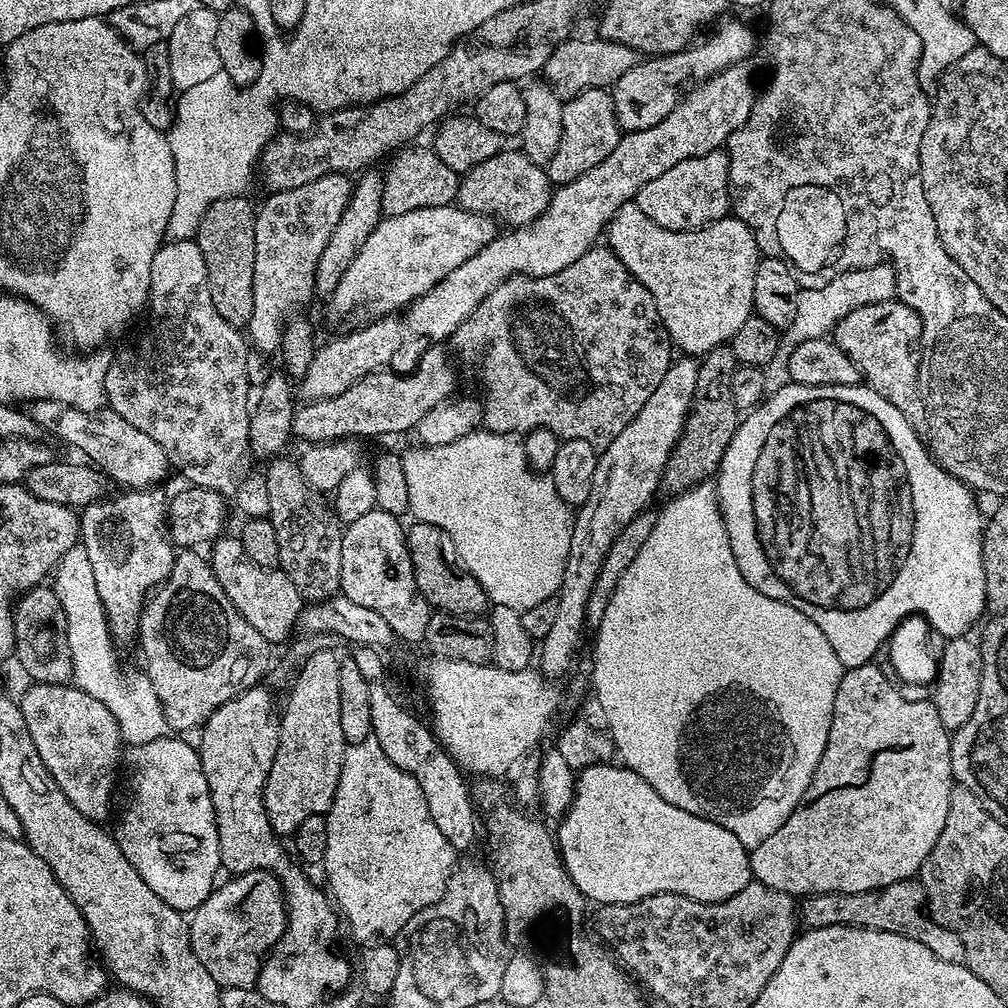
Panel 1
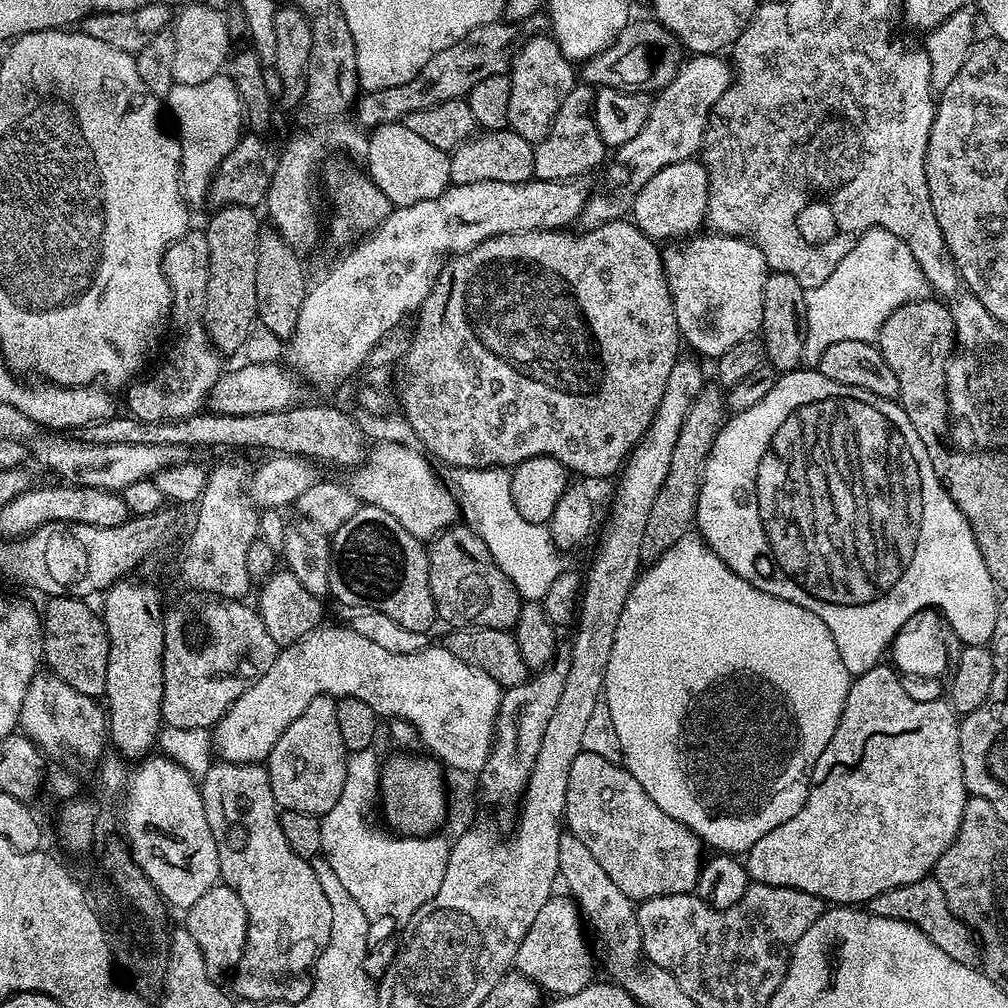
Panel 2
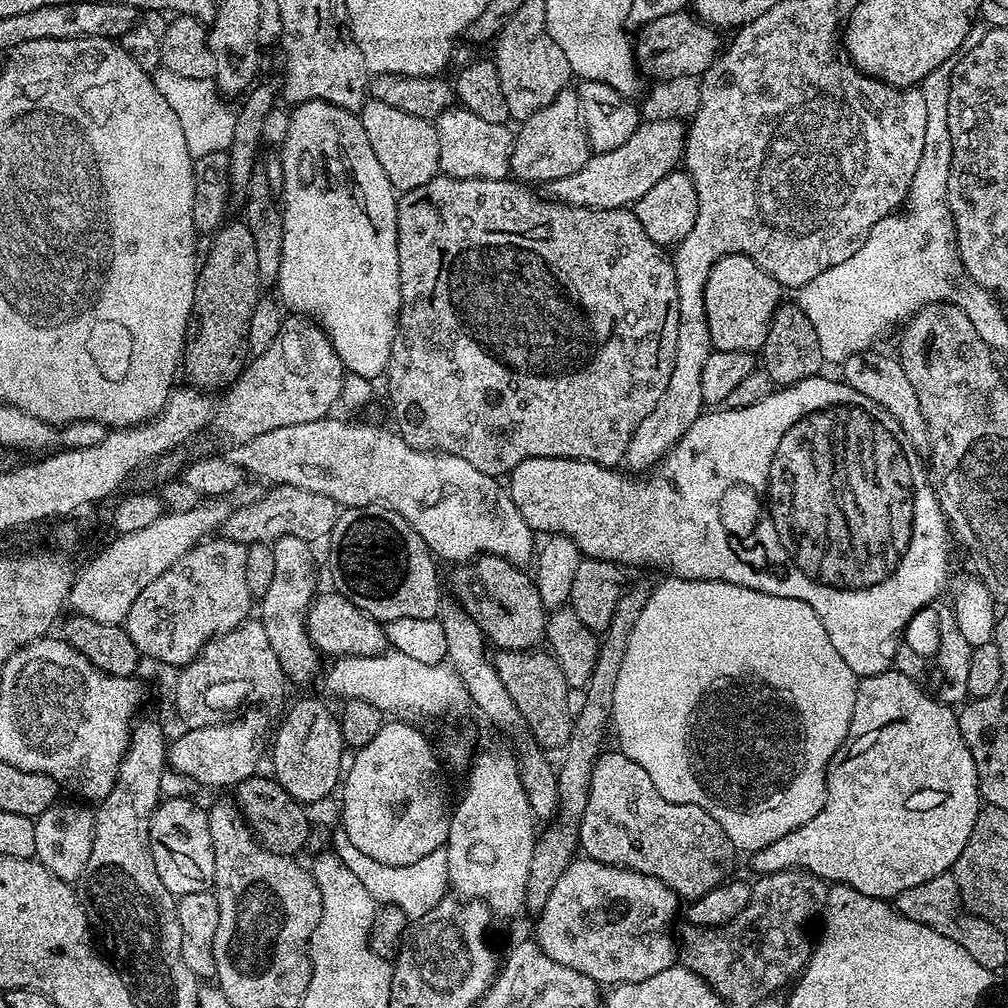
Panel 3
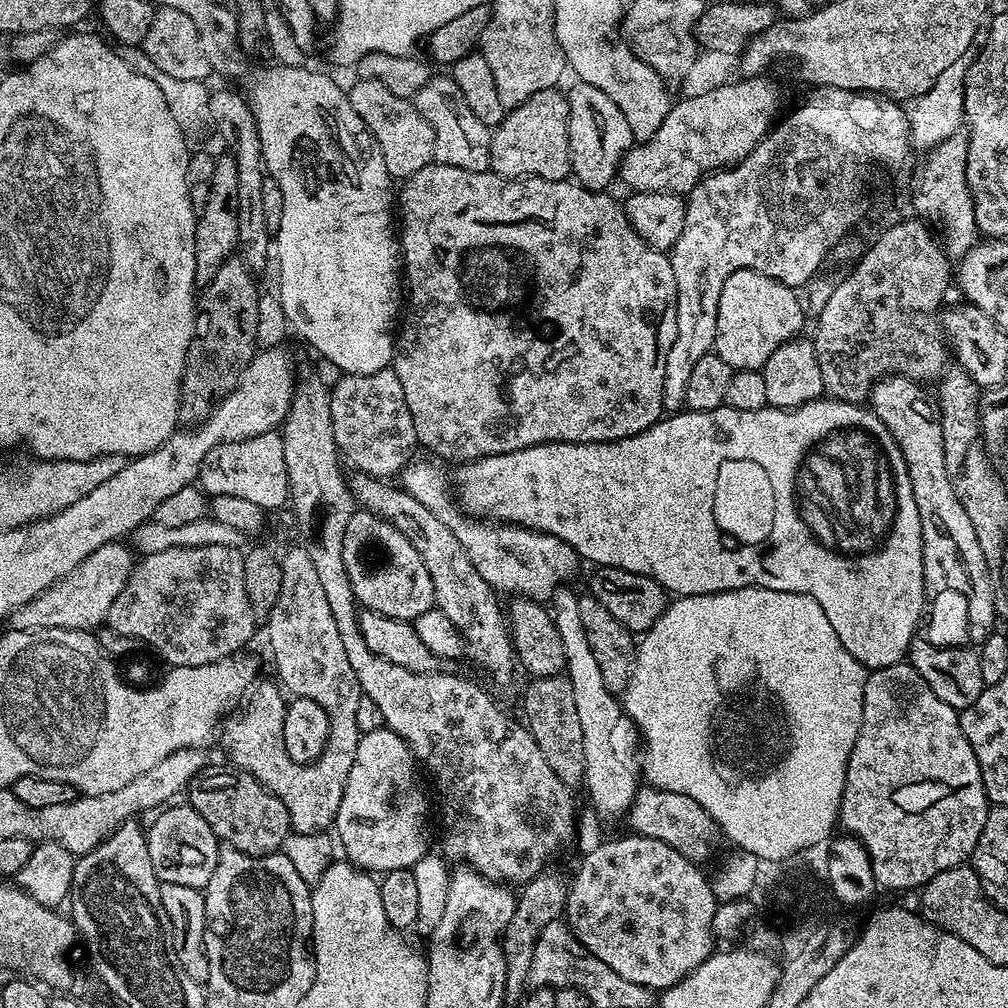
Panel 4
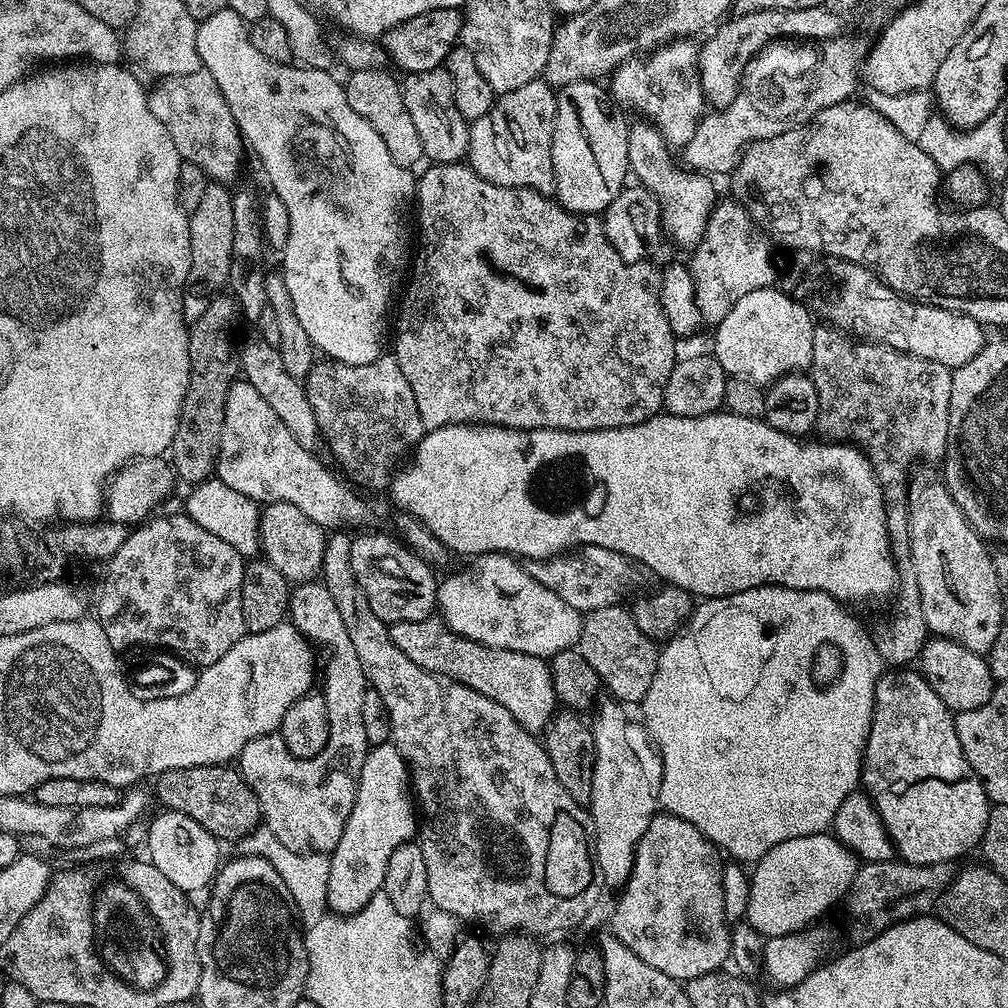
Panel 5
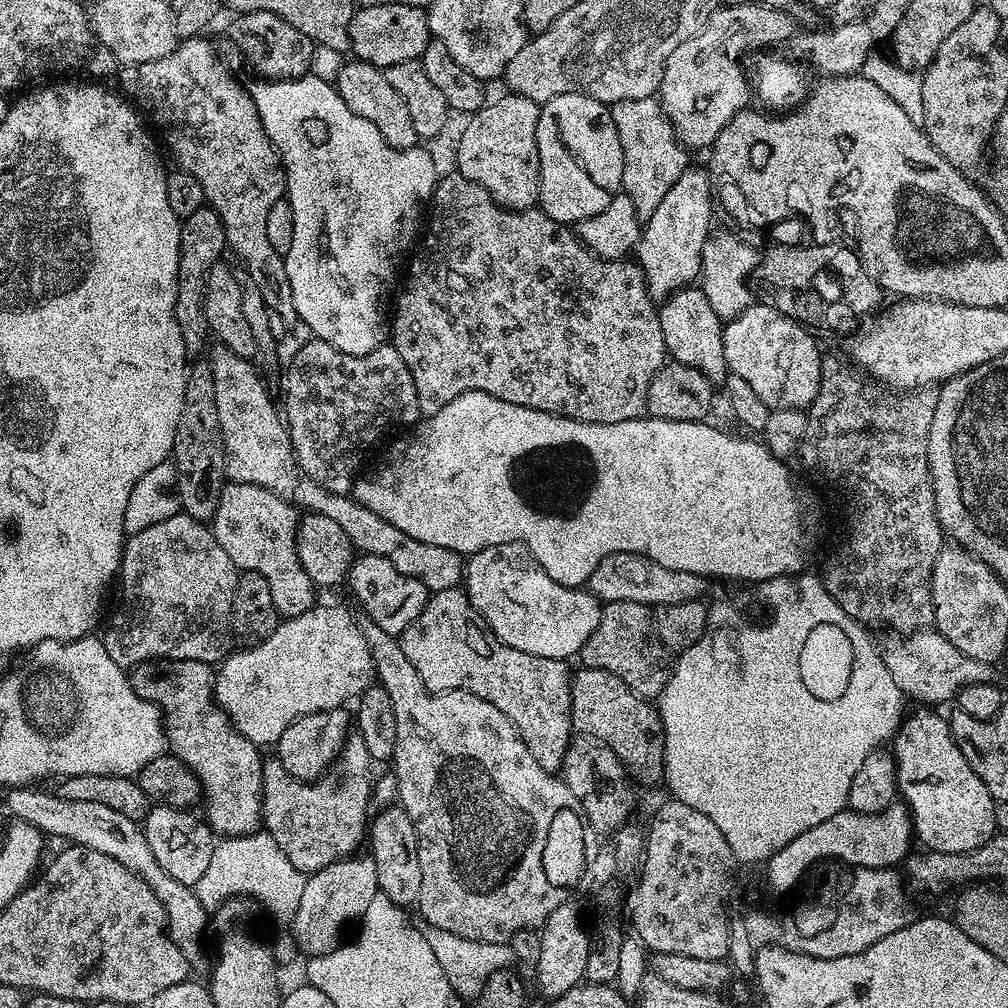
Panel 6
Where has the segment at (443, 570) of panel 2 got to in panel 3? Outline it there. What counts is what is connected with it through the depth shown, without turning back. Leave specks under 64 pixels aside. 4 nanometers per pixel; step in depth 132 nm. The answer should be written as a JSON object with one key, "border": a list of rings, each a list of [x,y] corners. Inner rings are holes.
{"border":[[[478,556],[474,560],[460,562],[452,572],[452,592],[456,595],[455,603],[474,618],[474,622],[484,631],[485,637],[492,640],[500,650],[509,652],[527,652],[537,647],[536,643],[544,640],[544,622],[546,609],[542,598],[538,598],[538,586],[531,575],[524,573],[519,564],[511,564],[497,556]]]}

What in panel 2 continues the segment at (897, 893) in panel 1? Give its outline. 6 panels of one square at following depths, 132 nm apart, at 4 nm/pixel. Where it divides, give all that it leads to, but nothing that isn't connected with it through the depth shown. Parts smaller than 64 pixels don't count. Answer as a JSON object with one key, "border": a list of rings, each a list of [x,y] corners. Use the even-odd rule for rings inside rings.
{"border":[[[934,878],[910,882],[906,886],[898,886],[894,890],[890,890],[886,894],[878,894],[878,898],[868,901],[866,908],[867,911],[878,914],[882,918],[894,918],[898,922],[906,922],[910,926],[922,930],[922,934],[926,934],[926,938],[930,938],[930,942],[934,942],[934,946],[938,946],[946,954],[950,954],[950,958],[954,958],[954,962],[962,962],[962,966],[975,968],[981,963],[982,945],[976,933],[956,917],[950,910],[950,906],[946,906],[946,894],[942,894],[942,886],[938,886],[938,882]]]}

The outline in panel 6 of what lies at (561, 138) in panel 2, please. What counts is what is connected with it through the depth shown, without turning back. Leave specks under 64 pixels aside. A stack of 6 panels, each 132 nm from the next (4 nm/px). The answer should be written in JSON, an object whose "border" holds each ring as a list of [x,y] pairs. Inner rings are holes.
{"border":[[[504,94],[501,100],[485,103],[484,107],[467,117],[468,125],[460,132],[460,141],[456,144],[456,168],[461,176],[470,178],[470,182],[478,182],[482,190],[494,198],[496,204],[509,208],[511,212],[521,212],[527,208],[535,208],[540,203],[540,163],[538,162],[538,118],[540,104],[537,101],[518,96]]]}

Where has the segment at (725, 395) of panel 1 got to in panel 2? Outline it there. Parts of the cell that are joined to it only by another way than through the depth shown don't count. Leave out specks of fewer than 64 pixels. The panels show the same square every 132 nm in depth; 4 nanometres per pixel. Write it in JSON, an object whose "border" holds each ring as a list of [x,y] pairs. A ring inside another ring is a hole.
{"border":[[[705,383],[686,414],[686,422],[682,422],[682,430],[678,430],[674,454],[670,454],[670,470],[666,474],[666,480],[662,482],[662,490],[658,490],[658,498],[654,498],[654,506],[650,506],[650,518],[646,522],[646,530],[642,533],[640,555],[645,565],[655,564],[658,558],[662,558],[662,554],[666,554],[666,550],[670,550],[670,546],[674,546],[674,542],[693,531],[704,463],[714,446],[714,438],[724,427],[725,419],[725,393],[715,383]]]}

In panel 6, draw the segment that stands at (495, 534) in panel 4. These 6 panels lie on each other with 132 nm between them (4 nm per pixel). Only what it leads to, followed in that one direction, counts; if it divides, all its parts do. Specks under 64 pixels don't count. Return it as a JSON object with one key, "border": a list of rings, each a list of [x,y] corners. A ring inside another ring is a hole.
{"border":[[[615,552],[598,562],[594,574],[590,574],[586,588],[601,602],[638,602],[658,609],[674,606],[674,602],[704,600],[708,584],[710,580],[707,576],[686,574],[686,570],[670,570],[633,552]]]}

